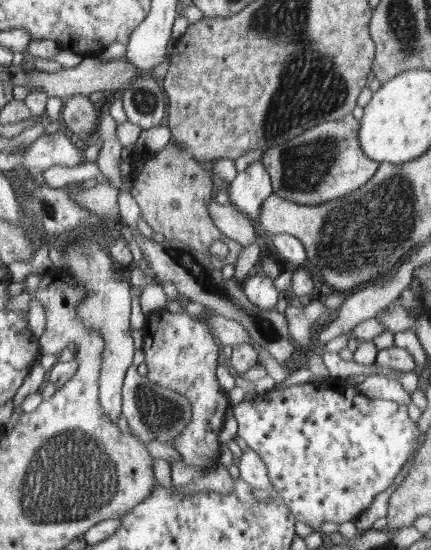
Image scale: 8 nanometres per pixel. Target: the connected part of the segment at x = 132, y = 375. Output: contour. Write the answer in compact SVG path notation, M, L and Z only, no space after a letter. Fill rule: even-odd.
M134 365L128 369L123 381L123 415L126 417L130 435L138 438L144 446L152 441L172 445L192 421L192 404L185 395L177 391L154 384L148 376L142 376Z

